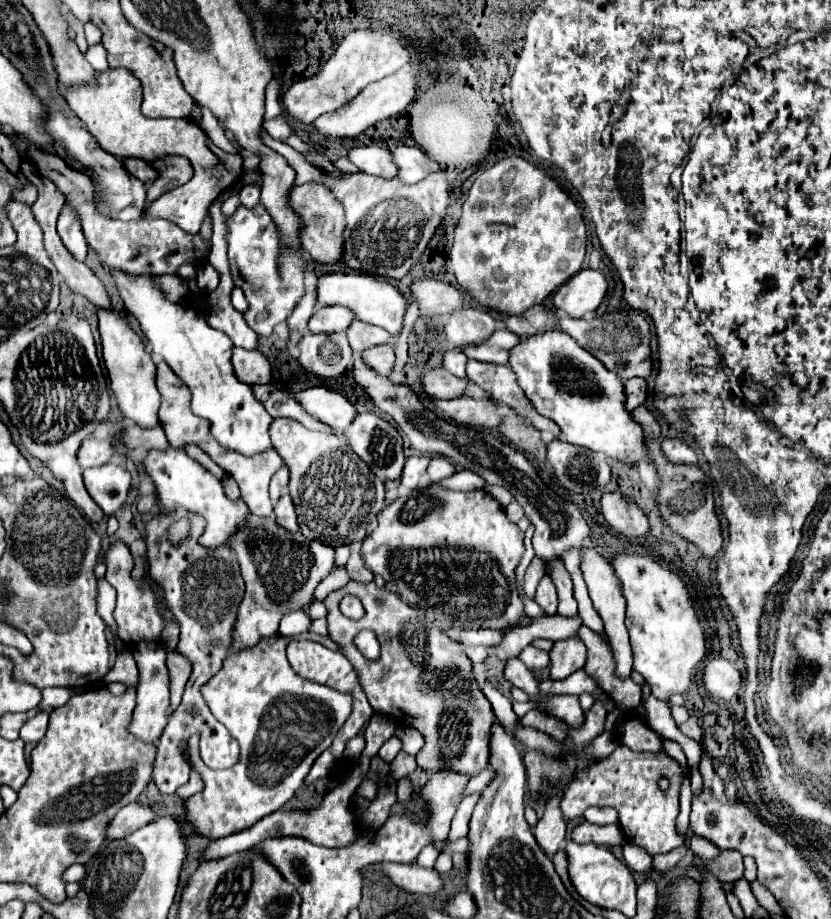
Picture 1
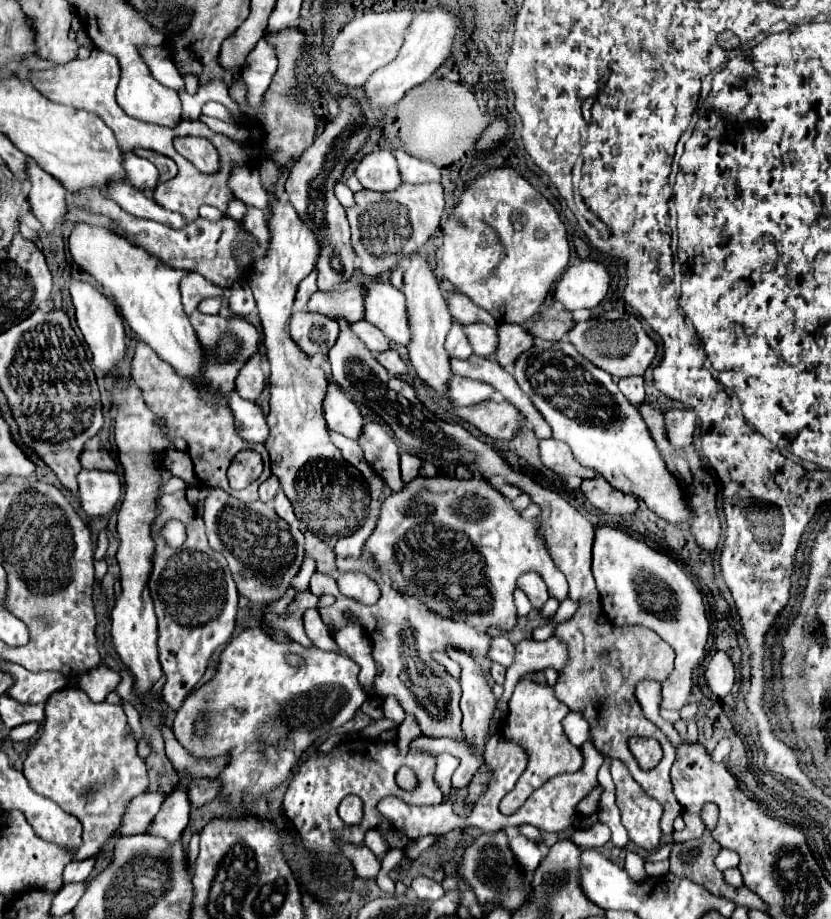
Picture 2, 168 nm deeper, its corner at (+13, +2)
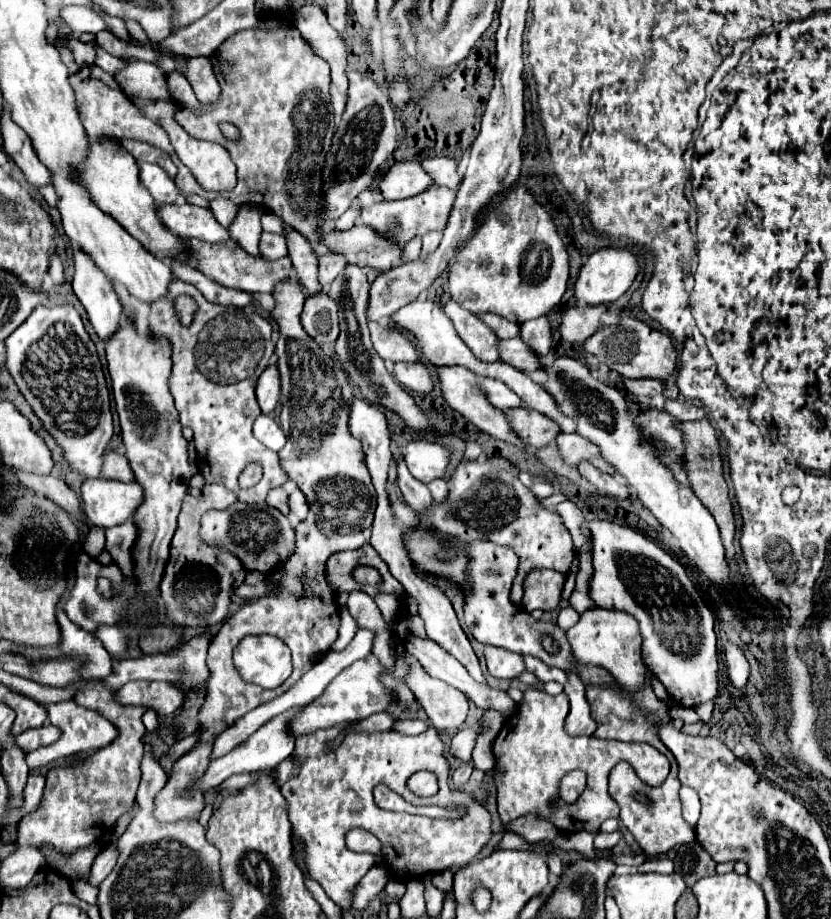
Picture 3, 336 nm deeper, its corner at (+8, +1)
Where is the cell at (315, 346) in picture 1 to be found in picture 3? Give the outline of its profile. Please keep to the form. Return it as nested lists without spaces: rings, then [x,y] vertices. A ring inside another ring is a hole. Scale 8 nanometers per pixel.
[[[325,291],[307,297],[303,313],[301,313],[303,329],[323,343],[335,343],[339,335],[339,321],[337,321],[337,301],[327,297]]]

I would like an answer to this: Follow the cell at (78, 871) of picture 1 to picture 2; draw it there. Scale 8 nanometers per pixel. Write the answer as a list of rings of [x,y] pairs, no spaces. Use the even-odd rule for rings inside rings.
[[[96,854],[96,856],[92,856],[92,858],[86,858],[86,860],[80,860],[80,862],[70,862],[70,864],[64,868],[62,874],[63,883],[84,882],[84,880],[90,876],[90,872],[92,872],[92,868],[94,868],[98,856],[100,856],[100,854]]]

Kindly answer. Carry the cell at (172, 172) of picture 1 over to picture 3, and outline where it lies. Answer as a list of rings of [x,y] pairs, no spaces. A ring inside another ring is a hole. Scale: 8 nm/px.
[[[125,139],[121,141],[121,145],[133,153],[137,157],[137,161],[149,161],[149,163],[157,163],[159,167],[163,167],[167,171],[167,175],[173,179],[177,175],[177,167],[173,165],[173,161],[169,159],[169,155],[157,147],[151,147],[147,143],[141,143],[141,141],[131,141],[131,139]]]

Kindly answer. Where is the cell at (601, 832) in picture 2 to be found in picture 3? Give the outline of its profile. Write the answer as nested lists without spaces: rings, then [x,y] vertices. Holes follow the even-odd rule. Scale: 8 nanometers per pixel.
[[[613,831],[613,833],[597,833],[595,835],[595,849],[599,849],[599,851],[613,849],[617,845],[619,837],[621,837],[619,831]]]

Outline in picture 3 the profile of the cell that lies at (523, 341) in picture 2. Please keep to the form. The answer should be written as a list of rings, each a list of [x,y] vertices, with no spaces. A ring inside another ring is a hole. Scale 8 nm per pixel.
[[[539,317],[533,321],[525,321],[519,325],[521,327],[521,339],[537,351],[537,357],[545,357],[551,349],[551,333],[549,333],[549,321],[547,317]]]

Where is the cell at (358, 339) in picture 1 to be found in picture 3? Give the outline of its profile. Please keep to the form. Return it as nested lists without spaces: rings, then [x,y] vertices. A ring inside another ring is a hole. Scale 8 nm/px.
[[[371,321],[371,341],[375,351],[381,355],[385,361],[419,361],[419,351],[415,349],[413,341],[395,327],[381,327],[379,323]]]

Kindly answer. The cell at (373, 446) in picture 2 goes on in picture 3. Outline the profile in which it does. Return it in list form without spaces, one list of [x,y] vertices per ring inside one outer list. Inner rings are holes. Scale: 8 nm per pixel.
[[[395,453],[395,461],[397,461],[397,485],[403,493],[403,499],[405,503],[415,509],[415,511],[421,511],[425,507],[429,507],[433,503],[431,499],[431,493],[427,489],[427,485],[423,485],[421,481],[417,481],[409,469],[405,467],[405,459],[401,453]]]

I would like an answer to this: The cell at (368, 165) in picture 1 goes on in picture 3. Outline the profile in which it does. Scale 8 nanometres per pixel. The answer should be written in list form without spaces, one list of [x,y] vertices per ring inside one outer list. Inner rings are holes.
[[[397,161],[381,175],[377,187],[383,199],[407,199],[425,191],[431,183],[419,161]]]

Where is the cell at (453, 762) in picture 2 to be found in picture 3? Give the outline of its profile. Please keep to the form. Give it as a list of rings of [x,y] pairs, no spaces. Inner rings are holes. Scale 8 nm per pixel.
[[[475,723],[469,729],[459,731],[457,735],[453,735],[451,739],[451,755],[463,763],[471,761],[471,749],[475,745],[475,735],[479,733],[479,723]]]

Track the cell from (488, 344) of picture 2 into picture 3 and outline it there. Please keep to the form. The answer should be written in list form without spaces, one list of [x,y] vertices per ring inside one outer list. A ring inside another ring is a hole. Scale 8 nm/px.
[[[519,337],[517,339],[501,339],[497,343],[497,349],[499,349],[501,361],[511,363],[513,367],[523,367],[523,369],[531,369],[531,371],[541,367],[537,355]]]

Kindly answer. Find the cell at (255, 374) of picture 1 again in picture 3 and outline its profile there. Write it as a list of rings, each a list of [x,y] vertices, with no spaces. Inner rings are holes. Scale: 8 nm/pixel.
[[[269,363],[269,367],[259,375],[257,379],[257,403],[261,407],[263,413],[271,413],[277,403],[279,403],[279,389],[281,389],[281,383],[279,383],[279,371],[277,371],[277,365],[275,363]]]

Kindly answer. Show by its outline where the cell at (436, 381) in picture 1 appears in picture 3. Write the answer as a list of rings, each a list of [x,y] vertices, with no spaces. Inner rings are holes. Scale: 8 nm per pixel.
[[[479,379],[479,383],[481,383],[481,391],[485,391],[485,397],[489,399],[489,403],[493,403],[493,407],[511,409],[523,405],[521,399],[499,379]]]

